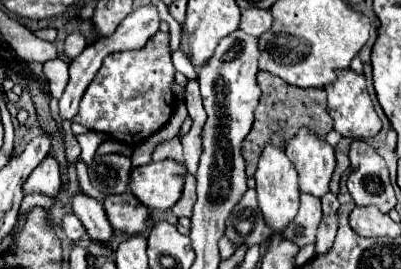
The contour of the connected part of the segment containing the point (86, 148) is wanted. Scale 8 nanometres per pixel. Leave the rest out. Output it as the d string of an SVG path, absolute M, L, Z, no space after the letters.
M90 130L85 134L78 135L77 140L81 147L79 158L88 166L91 165L98 146L105 140L105 138L105 134Z

